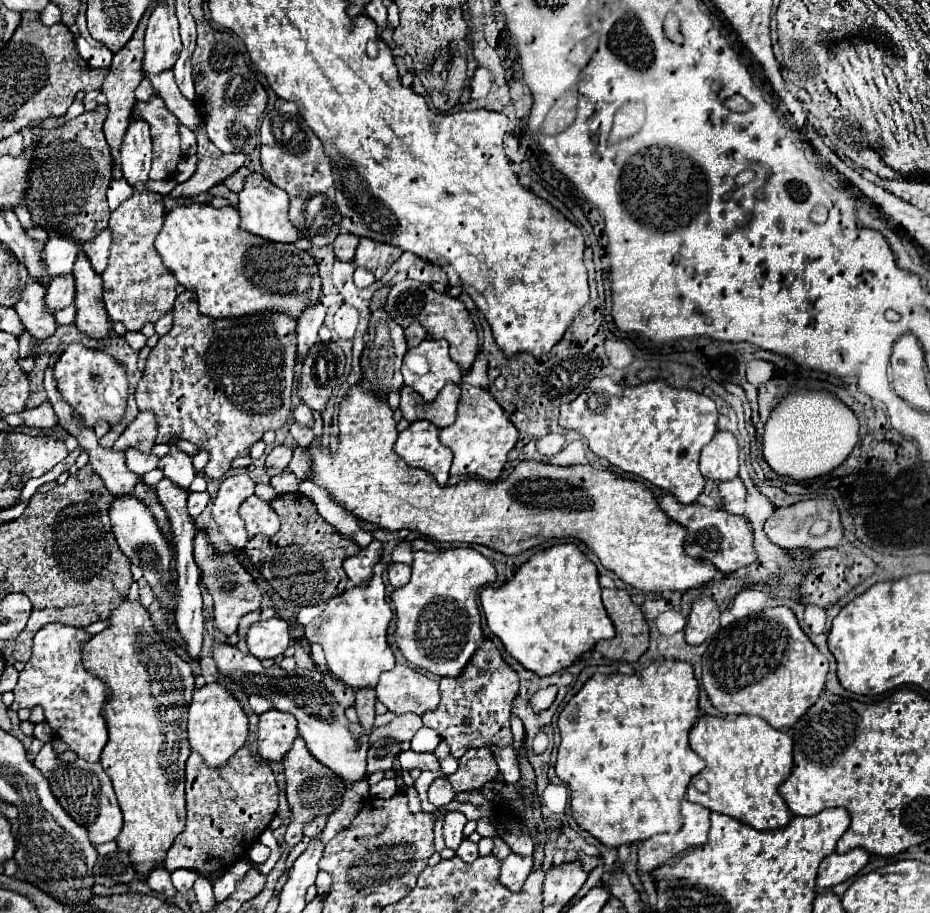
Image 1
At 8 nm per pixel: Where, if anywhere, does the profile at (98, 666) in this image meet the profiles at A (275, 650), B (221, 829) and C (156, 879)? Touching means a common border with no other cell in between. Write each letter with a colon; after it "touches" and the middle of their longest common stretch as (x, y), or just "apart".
A: apart
B: touches (185, 807)
C: touches (153, 870)

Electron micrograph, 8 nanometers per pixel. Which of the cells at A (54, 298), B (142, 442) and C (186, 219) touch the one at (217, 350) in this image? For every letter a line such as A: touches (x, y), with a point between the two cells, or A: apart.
A: apart
B: touches (156, 420)
C: touches (235, 316)

